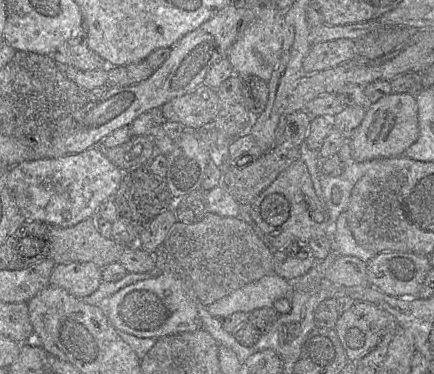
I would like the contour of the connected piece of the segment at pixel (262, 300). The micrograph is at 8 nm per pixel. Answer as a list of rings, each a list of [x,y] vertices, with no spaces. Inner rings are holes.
[[[271,273],[217,300],[207,309],[213,317],[225,319],[236,312],[250,313],[259,308],[273,307],[276,300],[290,297],[291,293],[292,282]]]

